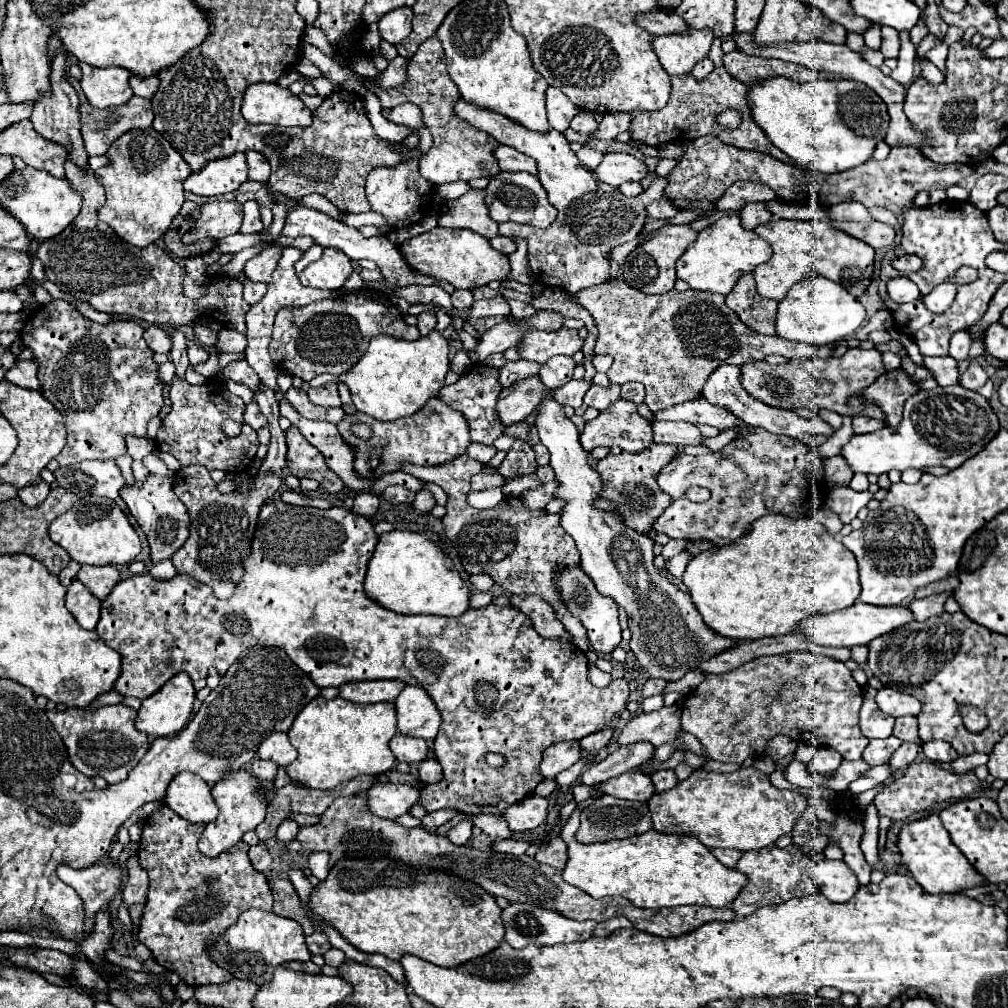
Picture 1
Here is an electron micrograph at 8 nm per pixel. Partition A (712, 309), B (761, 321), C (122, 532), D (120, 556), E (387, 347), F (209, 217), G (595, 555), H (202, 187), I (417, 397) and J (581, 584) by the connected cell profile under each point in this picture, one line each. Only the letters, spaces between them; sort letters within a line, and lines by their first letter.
A
B
C D
E I
F
G
H
J

